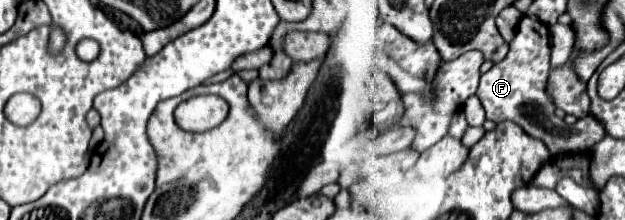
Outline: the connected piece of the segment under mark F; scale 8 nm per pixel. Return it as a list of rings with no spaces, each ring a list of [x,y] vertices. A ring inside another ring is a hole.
[[[522,18],[518,24],[518,32],[514,36],[514,40],[510,42],[510,52],[506,54],[506,58],[498,64],[494,64],[486,74],[480,76],[480,86],[476,90],[476,96],[480,98],[484,110],[486,110],[486,118],[492,122],[502,122],[502,120],[514,120],[520,122],[520,126],[524,126],[524,130],[528,130],[532,136],[544,140],[544,144],[548,146],[550,154],[564,154],[564,152],[574,152],[574,150],[590,150],[596,142],[600,142],[606,132],[604,126],[600,124],[600,120],[596,120],[592,114],[578,118],[576,124],[568,126],[564,124],[562,118],[558,118],[554,114],[554,106],[548,102],[548,96],[544,94],[546,90],[546,80],[548,80],[548,66],[550,66],[550,32],[548,26],[530,18]]]

